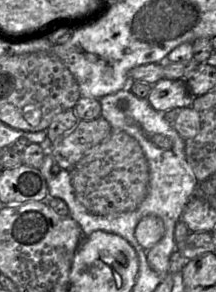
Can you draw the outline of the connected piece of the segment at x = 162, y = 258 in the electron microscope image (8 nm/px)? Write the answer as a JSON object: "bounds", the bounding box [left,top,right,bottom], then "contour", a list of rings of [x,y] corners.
{"bounds":[39,89,199,276],"contour":[[[128,89],[112,95],[106,95],[99,101],[101,104],[101,117],[110,124],[112,132],[125,132],[133,137],[143,150],[149,166],[149,192],[146,198],[135,211],[108,216],[90,213],[75,197],[70,179],[70,170],[62,169],[58,175],[52,174],[51,168],[54,163],[54,157],[47,139],[46,154],[39,169],[47,182],[48,198],[59,198],[67,204],[69,216],[80,226],[84,238],[95,231],[104,231],[126,238],[127,242],[135,248],[142,248],[135,237],[135,228],[139,221],[148,215],[159,217],[163,221],[165,234],[153,248],[146,251],[146,257],[150,267],[158,276],[166,276],[169,271],[170,257],[176,250],[174,239],[175,226],[180,221],[186,204],[196,195],[196,189],[199,187],[199,183],[187,162],[185,139],[164,119],[163,115],[165,112],[156,111],[147,98],[138,98]]]}

